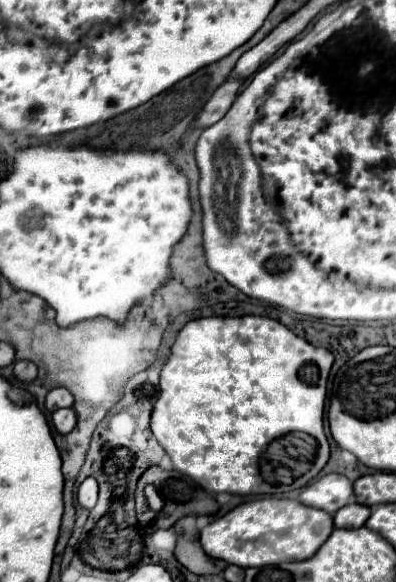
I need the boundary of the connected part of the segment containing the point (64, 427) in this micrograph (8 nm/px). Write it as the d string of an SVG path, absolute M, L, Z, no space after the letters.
M61 409L61 411L53 413L51 421L53 421L53 427L57 429L57 433L67 435L69 431L73 431L73 427L77 423L77 417L75 417L73 409Z

